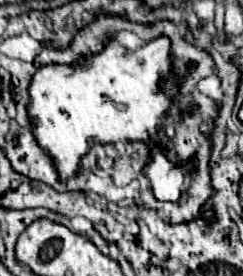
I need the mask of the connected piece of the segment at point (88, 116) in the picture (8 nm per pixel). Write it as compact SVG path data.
M165 35L151 39L133 53L121 47L117 39L109 39L101 53L85 55L73 65L43 65L33 73L27 115L37 145L51 157L61 181L81 173L81 159L93 145L143 141L149 147L149 161L141 173L151 181L155 199L177 203L183 197L187 179L197 169L195 157L189 157L187 163L175 163L167 157L169 147L153 141L153 135L163 129L171 99L179 95L181 87L181 79L169 79L175 69L169 51L171 41Z

